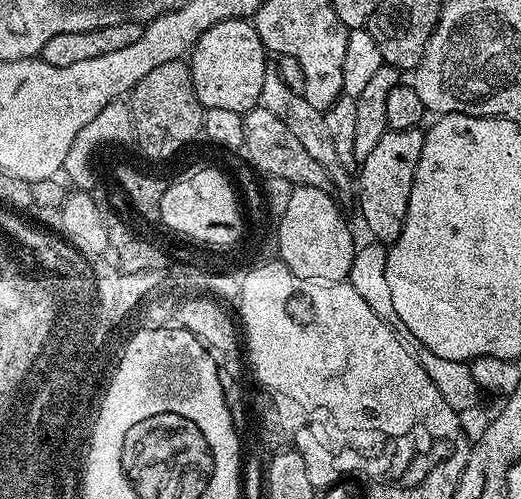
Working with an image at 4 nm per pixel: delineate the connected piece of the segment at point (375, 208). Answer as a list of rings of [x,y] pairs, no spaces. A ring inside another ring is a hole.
[[[420,128],[389,129],[372,149],[371,155],[360,162],[361,217],[374,242],[392,243],[399,239],[403,231],[411,183],[415,179],[415,167],[421,158],[424,138],[424,132]]]

